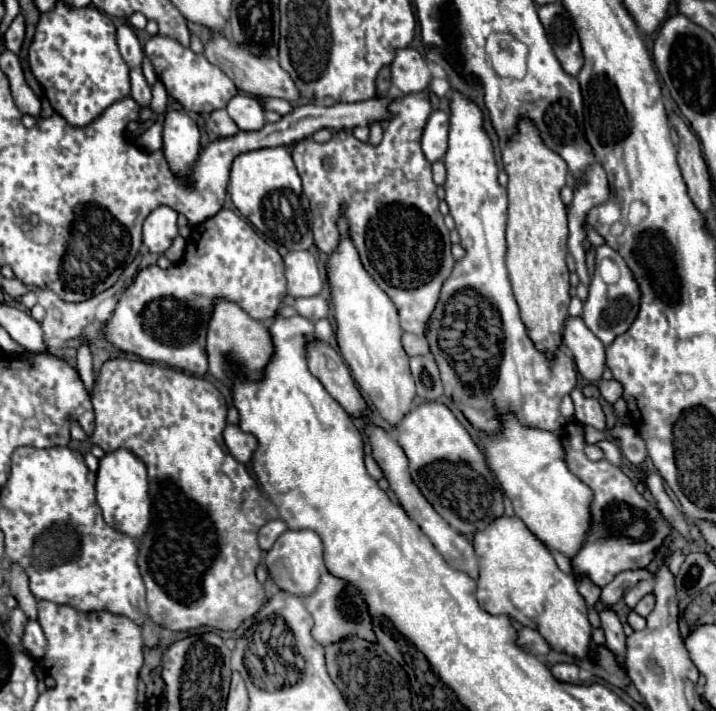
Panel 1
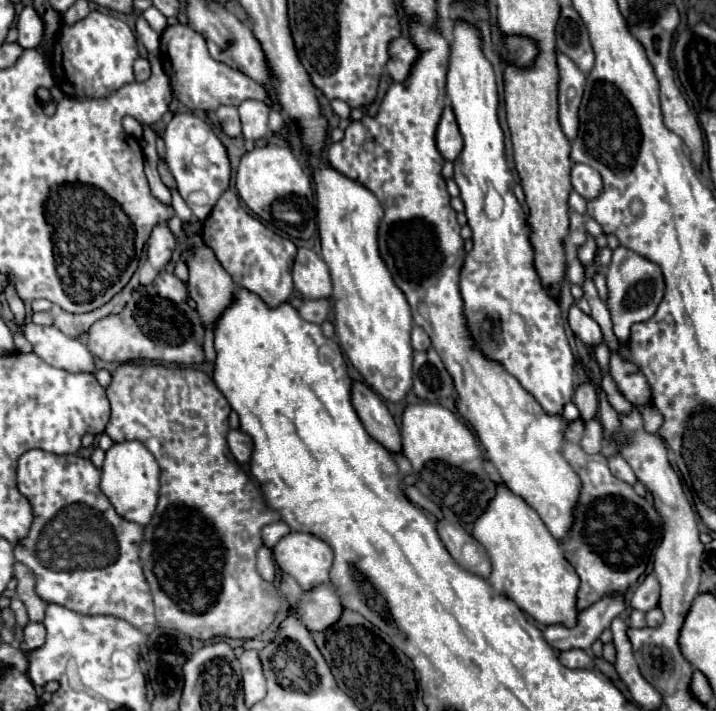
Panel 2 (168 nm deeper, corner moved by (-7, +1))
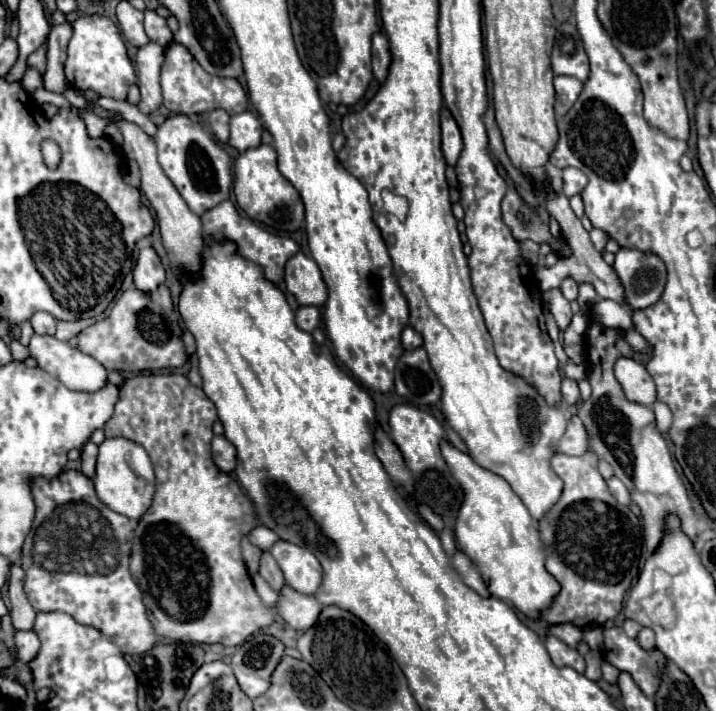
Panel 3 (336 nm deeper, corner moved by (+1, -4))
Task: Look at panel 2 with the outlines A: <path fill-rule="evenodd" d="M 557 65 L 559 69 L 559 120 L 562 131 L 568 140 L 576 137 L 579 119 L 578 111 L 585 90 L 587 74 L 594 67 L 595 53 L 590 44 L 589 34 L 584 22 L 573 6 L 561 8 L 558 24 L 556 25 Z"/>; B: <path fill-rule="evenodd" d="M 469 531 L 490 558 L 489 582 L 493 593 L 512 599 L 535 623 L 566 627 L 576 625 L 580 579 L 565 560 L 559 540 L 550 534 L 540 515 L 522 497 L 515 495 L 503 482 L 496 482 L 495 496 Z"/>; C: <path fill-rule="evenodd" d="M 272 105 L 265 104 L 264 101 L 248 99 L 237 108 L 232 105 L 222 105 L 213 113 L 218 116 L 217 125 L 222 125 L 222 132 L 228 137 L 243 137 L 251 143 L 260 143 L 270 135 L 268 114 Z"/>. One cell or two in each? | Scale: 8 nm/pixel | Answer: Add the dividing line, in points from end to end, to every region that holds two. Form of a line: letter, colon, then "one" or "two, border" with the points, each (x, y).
A: two, border (557, 52), (563, 52), (586, 74)
B: one
C: two, border (237, 108), (240, 122), (242, 136)

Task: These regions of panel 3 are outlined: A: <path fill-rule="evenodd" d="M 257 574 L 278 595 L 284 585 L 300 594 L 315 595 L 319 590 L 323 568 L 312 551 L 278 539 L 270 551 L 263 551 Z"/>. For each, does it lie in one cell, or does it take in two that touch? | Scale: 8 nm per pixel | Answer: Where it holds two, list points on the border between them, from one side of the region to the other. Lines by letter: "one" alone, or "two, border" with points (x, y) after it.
A: two, border (270, 551), (269, 553), (280, 568), (286, 584)

